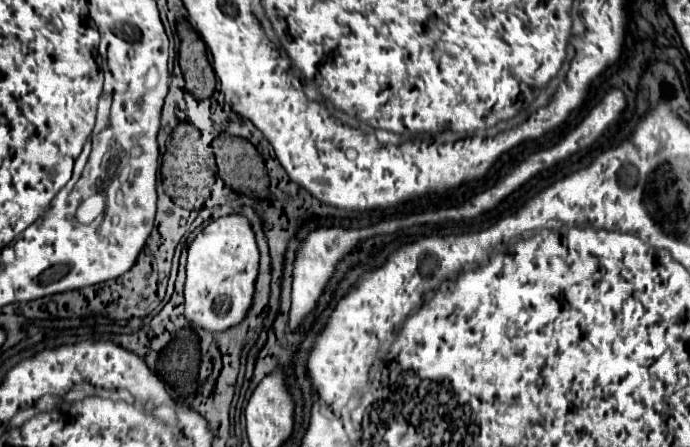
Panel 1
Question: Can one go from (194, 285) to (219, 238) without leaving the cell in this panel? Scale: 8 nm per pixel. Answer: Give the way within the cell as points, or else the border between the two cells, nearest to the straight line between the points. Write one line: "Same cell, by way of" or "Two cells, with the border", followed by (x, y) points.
Same cell, by way of (204, 262)

